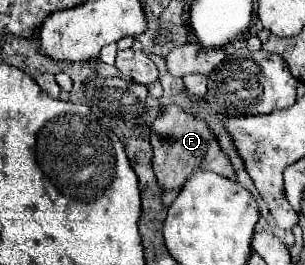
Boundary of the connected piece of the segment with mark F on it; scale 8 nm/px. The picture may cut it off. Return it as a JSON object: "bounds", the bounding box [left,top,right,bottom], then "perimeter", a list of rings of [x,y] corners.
{"bounds":[151,105,235,191],"perimeter":[[[181,105],[161,107],[155,123],[151,125],[151,145],[155,151],[153,169],[163,191],[181,189],[185,181],[197,171],[215,171],[223,177],[235,177],[235,167],[231,165],[227,153],[219,147],[219,141],[209,125]]]}

